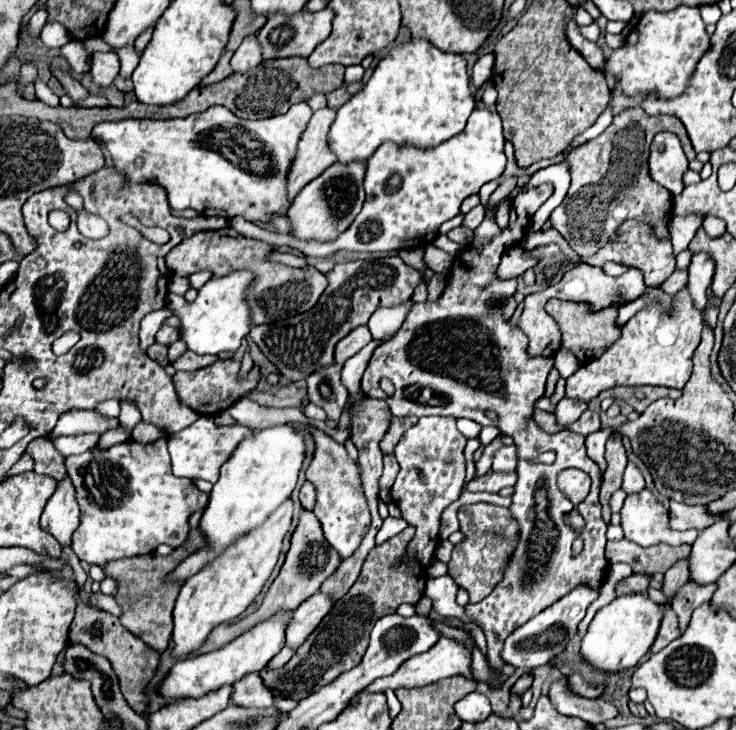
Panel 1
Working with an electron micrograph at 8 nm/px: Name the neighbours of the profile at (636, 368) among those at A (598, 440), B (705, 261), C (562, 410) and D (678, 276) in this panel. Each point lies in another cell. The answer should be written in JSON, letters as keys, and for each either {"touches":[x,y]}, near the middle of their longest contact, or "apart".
{"A":"apart","B":{"touches":[692,299]},"C":{"touches":[575,399]},"D":{"touches":[679,290]}}

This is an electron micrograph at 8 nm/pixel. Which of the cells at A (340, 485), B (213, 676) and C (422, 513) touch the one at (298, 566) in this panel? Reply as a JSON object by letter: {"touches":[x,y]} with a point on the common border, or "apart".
{"A":{"touches":[325,537]},"B":{"touches":[243,632]},"C":"apart"}

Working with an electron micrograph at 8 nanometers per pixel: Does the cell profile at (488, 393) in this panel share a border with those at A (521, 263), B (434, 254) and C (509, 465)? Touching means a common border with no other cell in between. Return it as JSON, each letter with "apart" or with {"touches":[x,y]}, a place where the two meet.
{"A":{"touches":[500,262]},"B":{"touches":[451,266]},"C":{"touches":[516,457]}}

